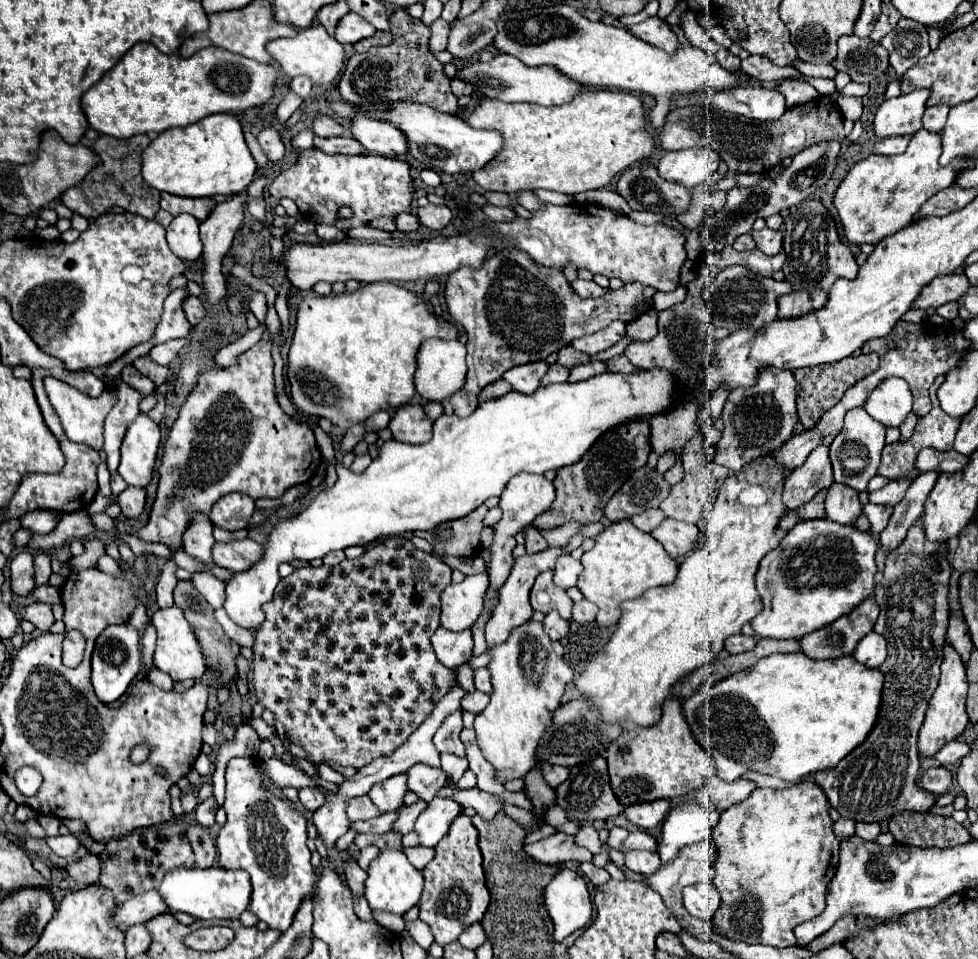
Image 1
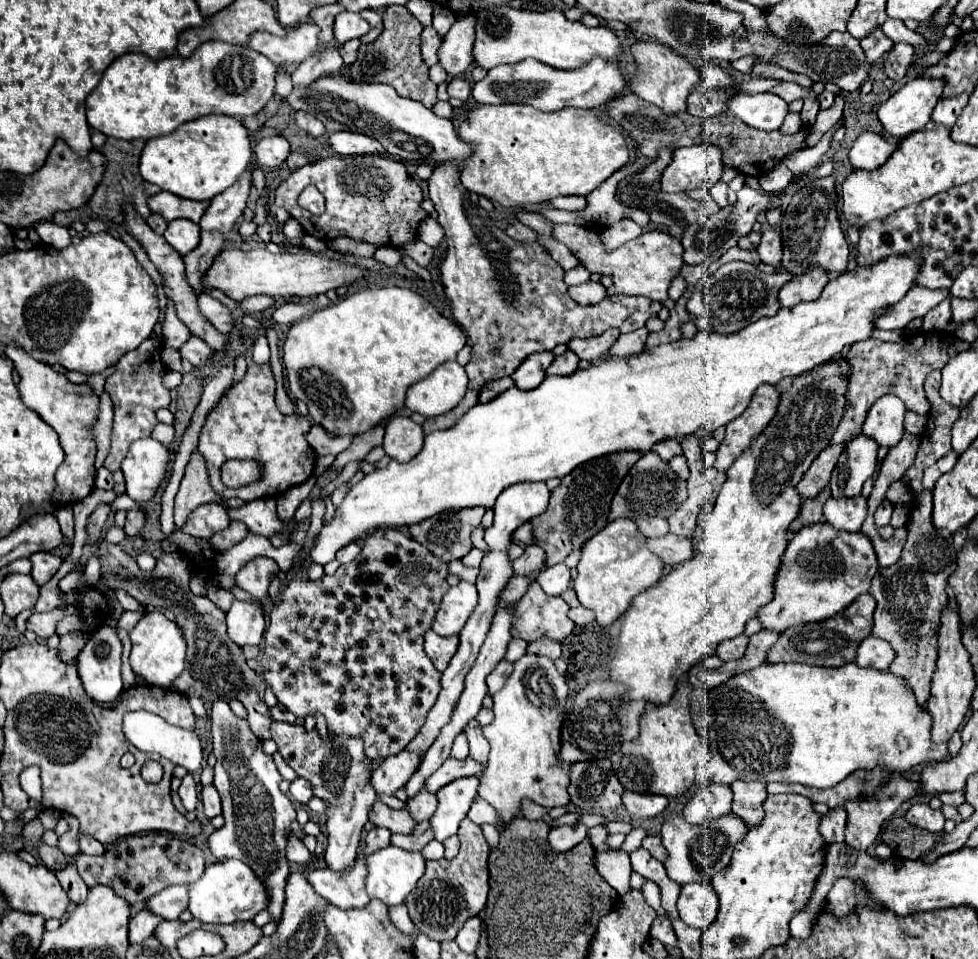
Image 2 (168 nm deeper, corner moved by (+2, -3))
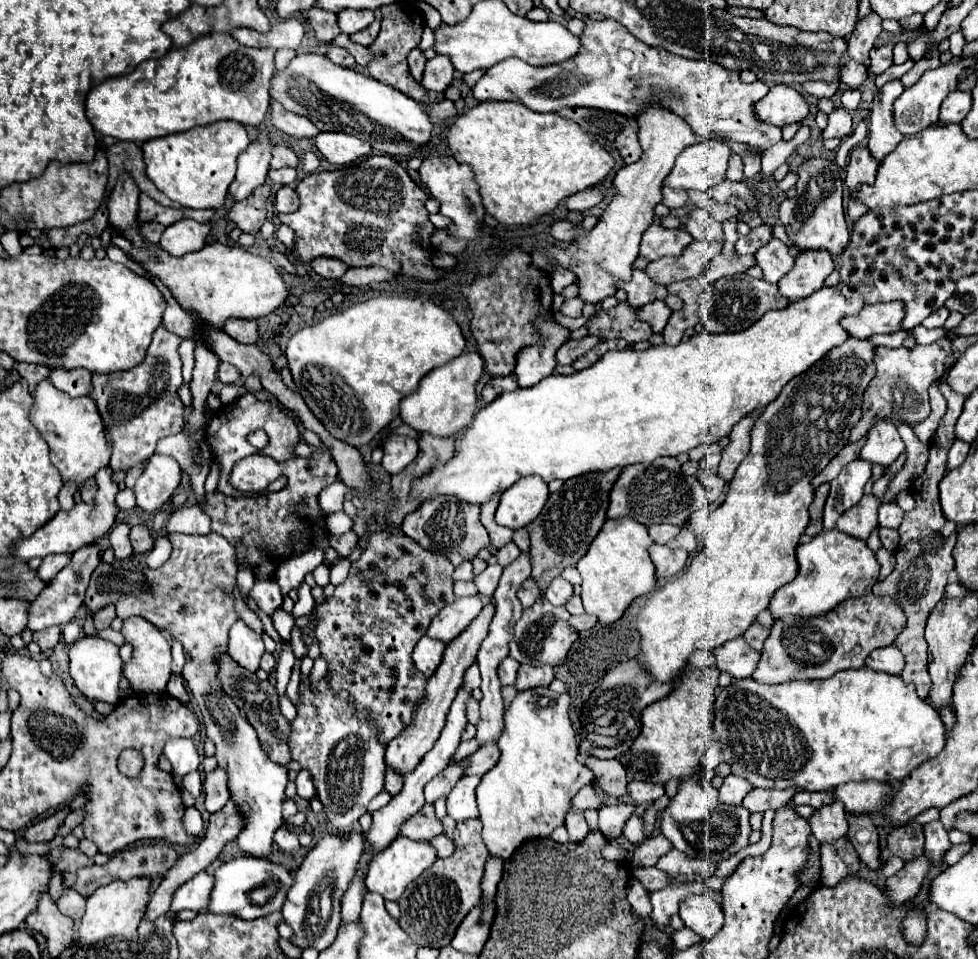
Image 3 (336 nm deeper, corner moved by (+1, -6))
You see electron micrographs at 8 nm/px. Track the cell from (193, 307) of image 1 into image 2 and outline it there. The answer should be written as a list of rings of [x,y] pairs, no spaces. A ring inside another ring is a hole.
[[[199,294],[199,310],[201,314],[221,332],[231,332],[233,326],[235,326],[235,320],[233,320],[233,314],[229,308],[225,308],[219,300],[215,300],[213,296],[209,294]]]

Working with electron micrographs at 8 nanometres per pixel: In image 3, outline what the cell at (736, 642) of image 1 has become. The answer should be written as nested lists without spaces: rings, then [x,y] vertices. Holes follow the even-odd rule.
[[[744,637],[730,639],[724,645],[720,645],[716,651],[716,665],[720,671],[730,673],[736,679],[750,677],[756,671],[756,665],[760,661],[760,653],[754,651]]]

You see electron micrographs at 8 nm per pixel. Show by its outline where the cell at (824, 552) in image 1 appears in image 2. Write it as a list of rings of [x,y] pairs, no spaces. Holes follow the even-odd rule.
[[[825,522],[811,524],[807,528],[801,528],[795,534],[795,538],[787,544],[785,556],[783,556],[783,568],[779,570],[775,578],[775,598],[757,612],[757,618],[761,620],[763,628],[775,630],[775,632],[783,632],[789,626],[827,620],[835,616],[837,612],[845,610],[857,596],[869,592],[871,580],[877,570],[879,570],[879,564],[877,564],[873,544],[863,532],[853,534],[853,532],[835,530],[831,524],[825,524]]]

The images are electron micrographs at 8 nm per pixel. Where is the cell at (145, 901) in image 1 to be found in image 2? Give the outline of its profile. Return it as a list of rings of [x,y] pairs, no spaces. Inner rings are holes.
[[[169,886],[145,902],[157,916],[165,920],[177,920],[187,910],[187,886]]]

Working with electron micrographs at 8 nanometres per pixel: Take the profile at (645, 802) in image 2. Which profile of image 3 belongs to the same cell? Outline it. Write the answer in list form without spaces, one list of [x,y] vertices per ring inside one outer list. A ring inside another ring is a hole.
[[[632,781],[628,785],[628,797],[636,805],[650,805],[664,795],[662,785],[652,785],[650,781]]]

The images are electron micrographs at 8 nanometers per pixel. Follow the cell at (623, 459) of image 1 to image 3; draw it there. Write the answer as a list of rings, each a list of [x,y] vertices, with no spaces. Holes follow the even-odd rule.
[[[614,467],[610,471],[584,473],[584,475],[564,481],[562,489],[548,497],[548,503],[542,509],[540,517],[536,517],[536,521],[532,521],[526,527],[530,533],[532,575],[536,577],[542,591],[544,591],[544,585],[548,585],[548,581],[552,581],[552,577],[560,575],[566,567],[576,565],[578,559],[582,559],[586,555],[592,539],[600,533],[600,529],[606,521],[608,497],[610,497],[610,491],[612,491],[616,479],[620,477],[620,473],[622,473],[622,469]]]

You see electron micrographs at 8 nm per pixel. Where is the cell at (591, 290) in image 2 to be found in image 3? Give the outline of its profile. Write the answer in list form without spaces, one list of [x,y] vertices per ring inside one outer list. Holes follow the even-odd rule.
[[[574,297],[574,299],[566,299],[560,311],[568,317],[580,317],[582,309],[584,309],[584,301],[580,297]]]

